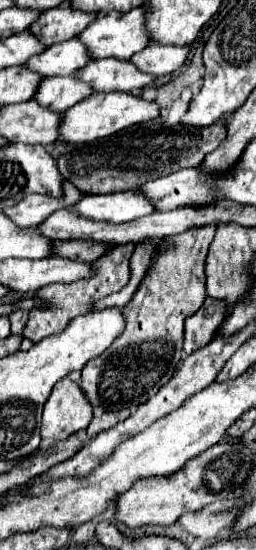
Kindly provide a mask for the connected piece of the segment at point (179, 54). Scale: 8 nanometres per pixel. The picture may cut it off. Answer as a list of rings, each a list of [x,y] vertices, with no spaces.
[[[150,44],[140,54],[134,54],[130,62],[134,62],[140,70],[154,74],[154,76],[166,76],[174,70],[182,68],[188,58],[190,48],[188,46],[164,46],[164,44]]]

